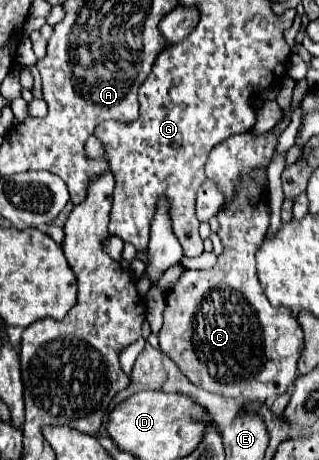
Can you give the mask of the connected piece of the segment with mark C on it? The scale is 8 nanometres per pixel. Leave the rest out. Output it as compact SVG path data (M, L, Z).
M245 132L219 142L211 150L209 160L205 164L205 172L207 178L215 180L221 192L225 194L225 206L217 214L219 220L217 236L221 238L223 252L211 270L183 272L181 280L171 288L171 292L167 292L163 328L159 330L159 348L179 366L179 370L189 378L191 384L207 392L235 398L245 404L267 404L277 396L281 396L283 392L287 392L289 386L293 386L293 382L297 380L297 360L303 350L303 332L299 322L291 312L287 312L287 308L271 308L257 280L255 254L261 248L269 226L269 204L267 190L259 188L249 178L249 170L267 164L271 160L275 144L277 144L275 138L267 136L251 138L251 134Z

